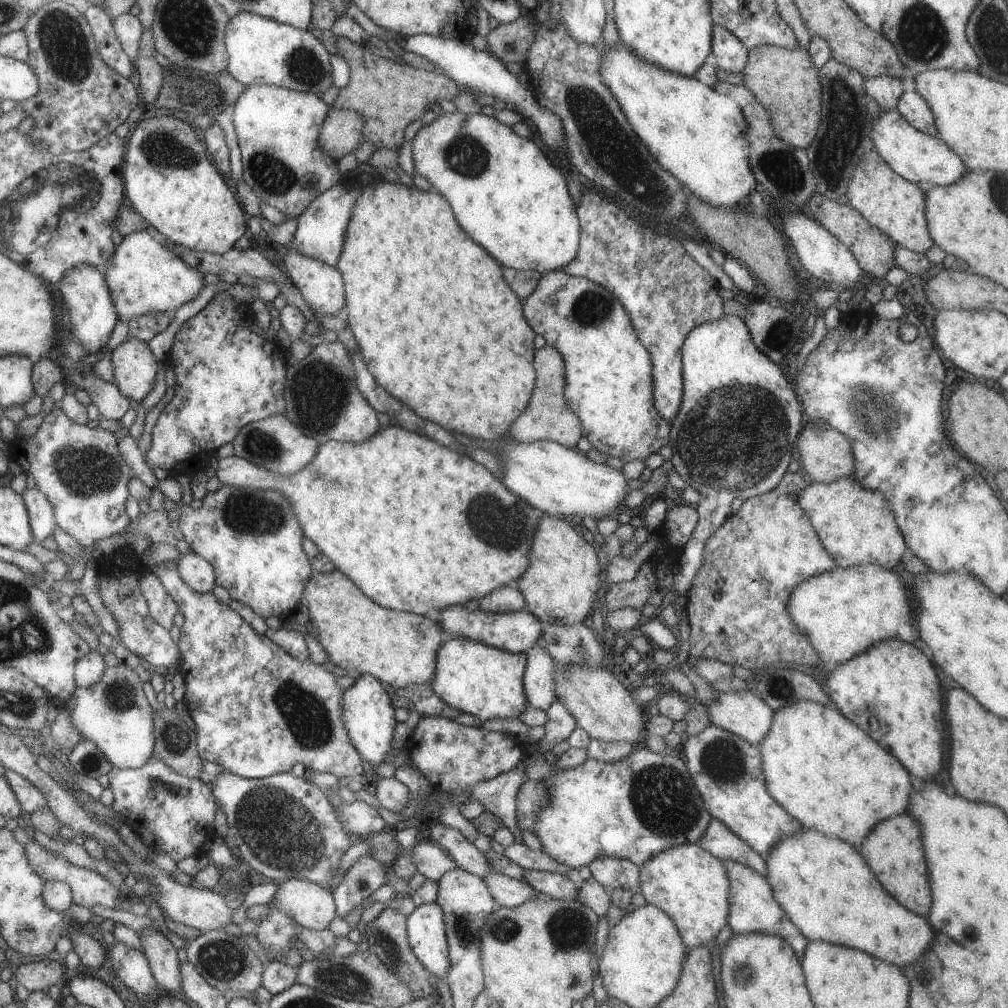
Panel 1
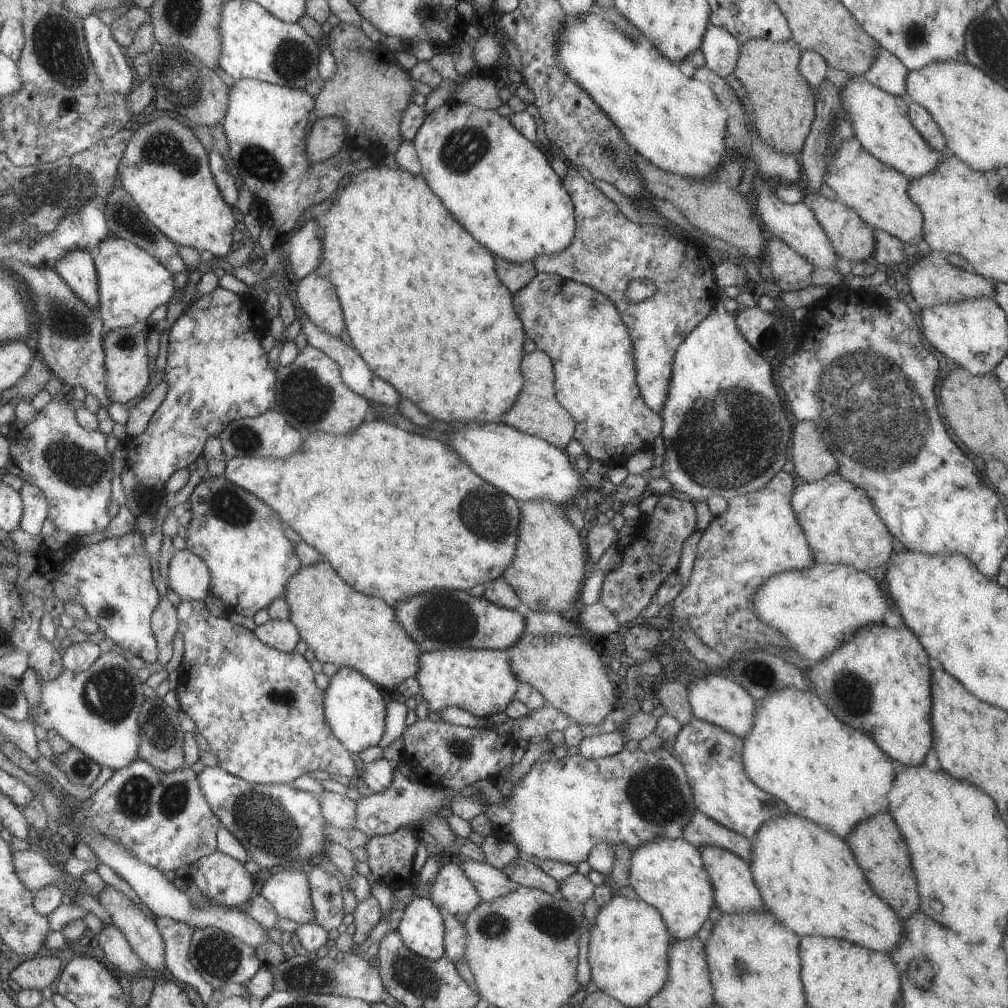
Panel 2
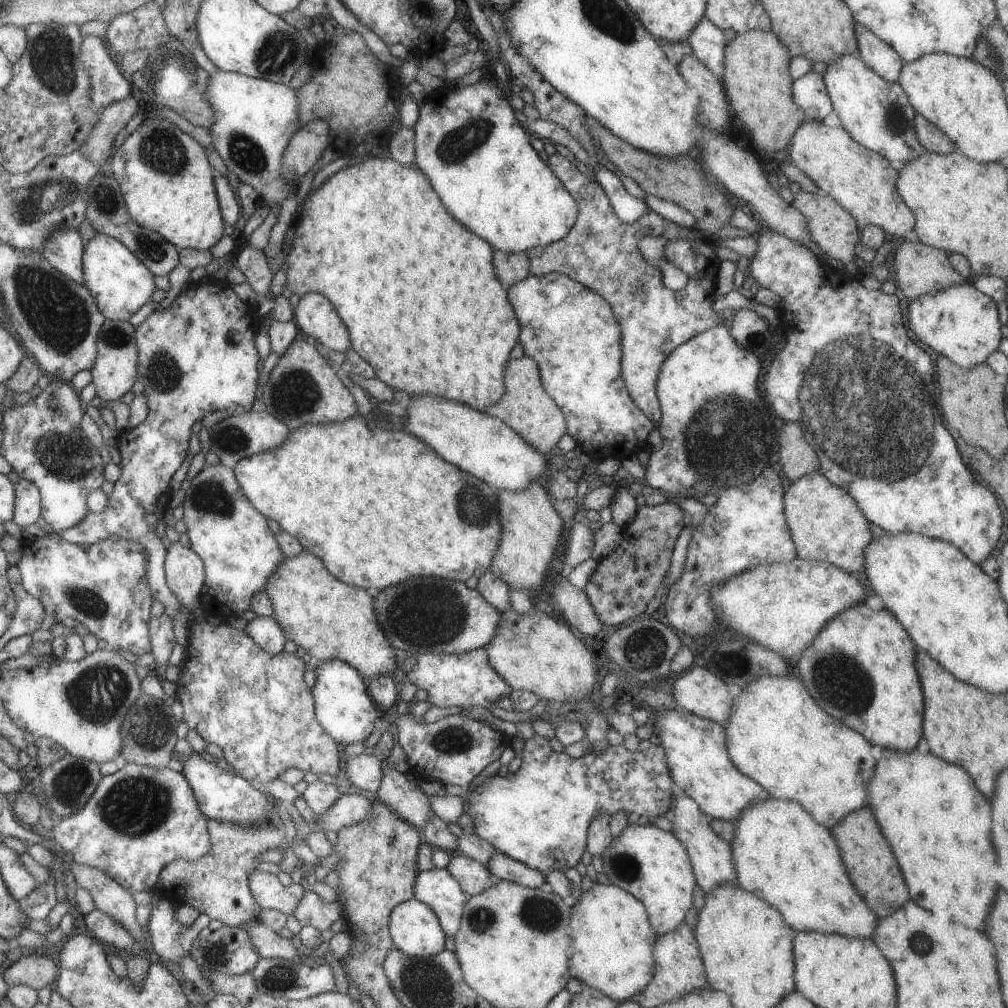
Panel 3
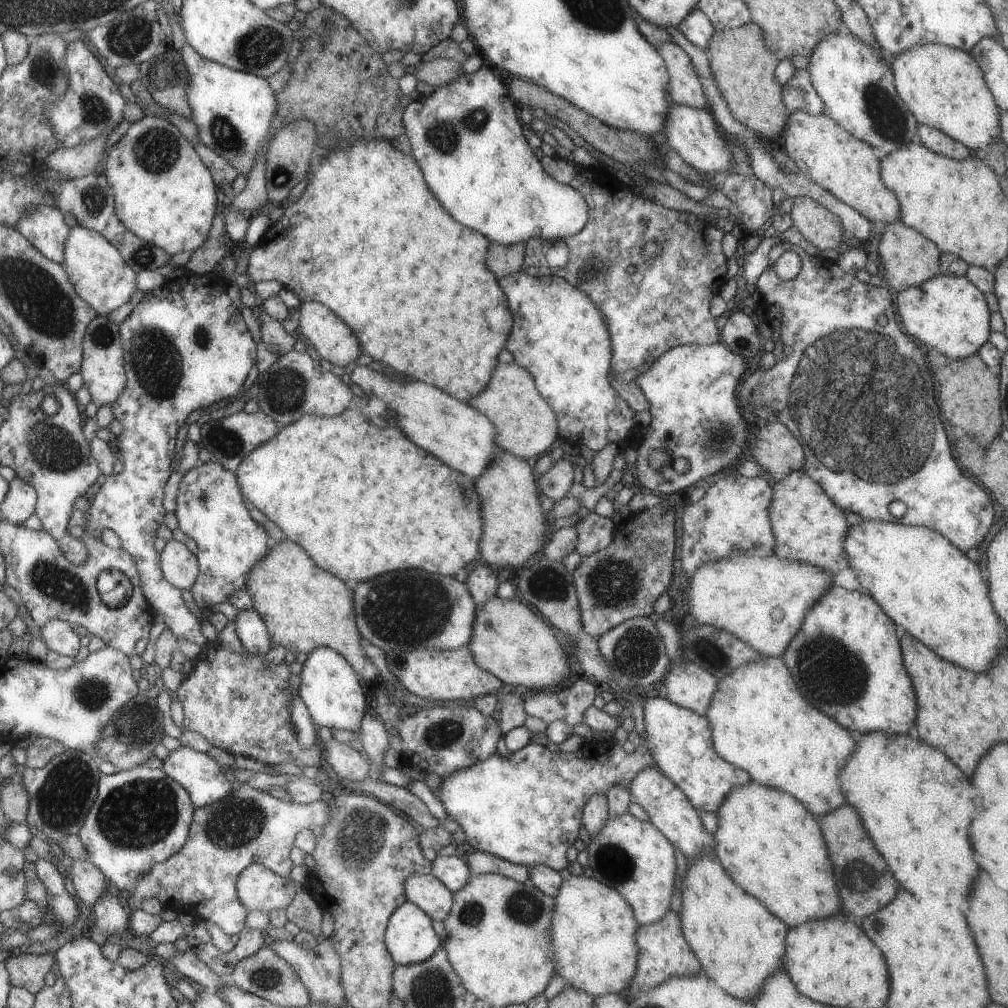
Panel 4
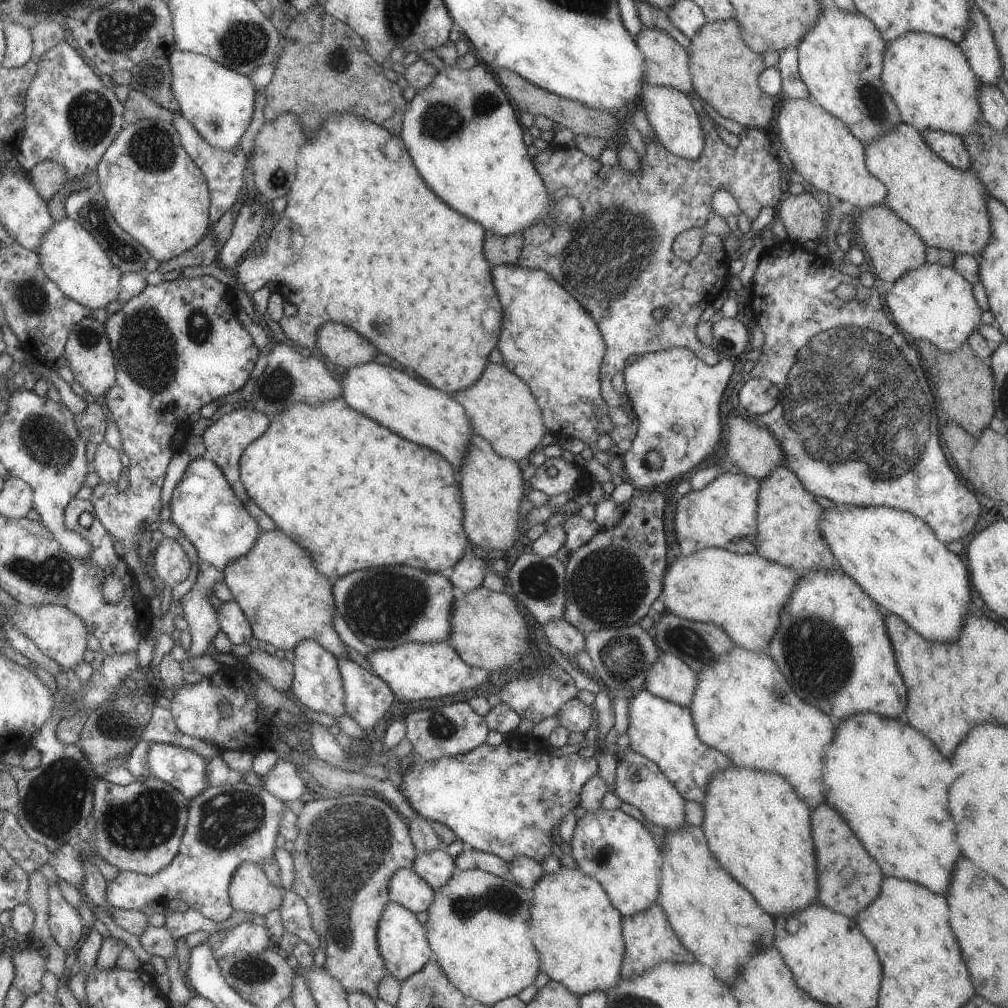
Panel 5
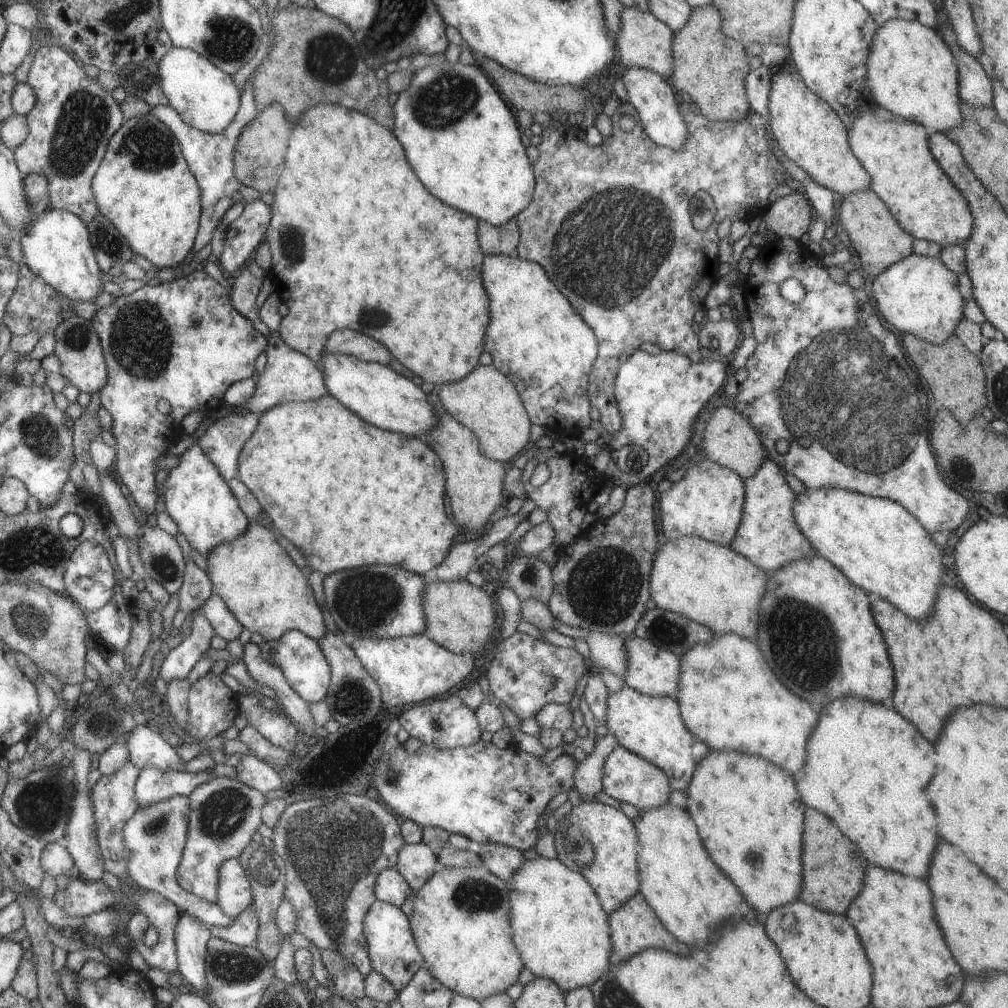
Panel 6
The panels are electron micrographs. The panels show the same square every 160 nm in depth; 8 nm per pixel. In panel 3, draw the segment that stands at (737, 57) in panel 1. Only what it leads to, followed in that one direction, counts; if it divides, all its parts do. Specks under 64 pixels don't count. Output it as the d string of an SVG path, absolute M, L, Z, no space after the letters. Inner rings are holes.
M703 16L684 41L692 48L692 55L719 78L722 75L723 47L728 37L727 33Z

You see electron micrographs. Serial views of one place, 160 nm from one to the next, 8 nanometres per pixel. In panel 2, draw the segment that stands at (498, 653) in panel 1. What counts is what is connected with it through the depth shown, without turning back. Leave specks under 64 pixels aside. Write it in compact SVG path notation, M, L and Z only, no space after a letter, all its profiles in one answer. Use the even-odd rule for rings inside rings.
M447 649L421 653L417 672L412 677L420 686L420 698L427 702L429 712L455 707L480 719L503 712L514 699L519 683L509 670L506 652L495 649Z

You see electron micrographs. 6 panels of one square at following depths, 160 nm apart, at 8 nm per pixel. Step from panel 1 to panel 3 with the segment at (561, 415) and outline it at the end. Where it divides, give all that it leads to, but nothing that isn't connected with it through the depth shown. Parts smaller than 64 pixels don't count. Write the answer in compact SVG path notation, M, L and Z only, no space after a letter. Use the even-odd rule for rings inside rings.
M525 356L519 360L509 360L505 366L503 384L505 384L505 390L501 400L487 405L484 412L504 422L521 440L537 452L542 455L547 454L566 433L566 422L557 405L545 394L534 360L529 360Z

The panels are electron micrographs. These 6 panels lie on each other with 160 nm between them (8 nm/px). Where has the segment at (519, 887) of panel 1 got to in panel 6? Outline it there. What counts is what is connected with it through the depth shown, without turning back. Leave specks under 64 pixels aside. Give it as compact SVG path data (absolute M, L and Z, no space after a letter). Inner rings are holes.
M403 843L397 851L393 868L403 877L411 891L416 891L436 869L437 857L421 843Z

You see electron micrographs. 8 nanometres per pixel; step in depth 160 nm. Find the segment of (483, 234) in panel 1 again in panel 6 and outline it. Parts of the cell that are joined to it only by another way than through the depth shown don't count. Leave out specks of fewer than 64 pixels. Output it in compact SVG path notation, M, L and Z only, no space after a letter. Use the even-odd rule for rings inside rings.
M445 59L444 63L412 70L408 87L398 93L392 105L391 132L403 147L411 170L429 194L491 226L501 226L509 218L515 219L533 194L534 174L519 139L521 131L514 110L477 63L463 65Z

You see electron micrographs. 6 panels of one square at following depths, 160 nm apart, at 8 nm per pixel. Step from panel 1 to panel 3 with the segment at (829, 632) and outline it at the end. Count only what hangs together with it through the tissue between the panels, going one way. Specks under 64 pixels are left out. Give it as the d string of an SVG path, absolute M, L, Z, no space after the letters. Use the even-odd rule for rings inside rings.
M796 557L787 564L761 562L745 568L720 583L708 588L709 606L718 620L727 628L747 636L763 648L776 652L784 659L797 658L804 648L811 644L814 636L824 627L826 620L855 603L863 603L865 596L855 575L849 574L823 561L803 560Z

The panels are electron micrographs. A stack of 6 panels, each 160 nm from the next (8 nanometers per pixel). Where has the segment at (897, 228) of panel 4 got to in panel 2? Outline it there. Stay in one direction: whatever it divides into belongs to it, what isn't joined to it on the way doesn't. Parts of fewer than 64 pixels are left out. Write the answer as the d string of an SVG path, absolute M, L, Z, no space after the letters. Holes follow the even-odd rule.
M930 253L920 254L919 260L907 270L907 282L910 294L920 309L943 303L956 303L966 298L993 296L992 281L974 272L965 272L947 262L947 259L931 256Z

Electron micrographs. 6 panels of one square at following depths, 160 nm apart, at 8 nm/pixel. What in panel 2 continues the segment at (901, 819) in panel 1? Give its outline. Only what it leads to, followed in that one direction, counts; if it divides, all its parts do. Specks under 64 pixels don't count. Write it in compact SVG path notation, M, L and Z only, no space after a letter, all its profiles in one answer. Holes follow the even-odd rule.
M873 814L867 820L862 820L849 832L845 838L849 850L853 852L856 863L865 874L866 881L871 884L871 890L893 910L902 920L909 918L917 908L917 892L915 892L915 880L911 872L911 864L907 858L907 848L891 820L889 814Z

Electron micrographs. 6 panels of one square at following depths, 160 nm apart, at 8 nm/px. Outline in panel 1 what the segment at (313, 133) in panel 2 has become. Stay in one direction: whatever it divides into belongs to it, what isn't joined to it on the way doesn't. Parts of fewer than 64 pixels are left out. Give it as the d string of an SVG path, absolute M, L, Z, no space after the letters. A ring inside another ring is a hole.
M329 109L323 119L317 146L337 161L361 144L362 118L354 110Z

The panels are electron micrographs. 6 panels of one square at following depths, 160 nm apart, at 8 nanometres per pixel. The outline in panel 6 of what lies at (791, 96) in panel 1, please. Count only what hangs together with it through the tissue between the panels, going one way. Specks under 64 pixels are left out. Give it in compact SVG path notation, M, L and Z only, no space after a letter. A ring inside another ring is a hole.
M711 3L690 10L689 19L685 24L673 31L672 70L667 80L675 92L685 93L690 98L692 104L697 106L698 112L706 120L737 121L751 112L744 94L744 79L750 72L748 56L741 43L721 33L720 23L719 12Z

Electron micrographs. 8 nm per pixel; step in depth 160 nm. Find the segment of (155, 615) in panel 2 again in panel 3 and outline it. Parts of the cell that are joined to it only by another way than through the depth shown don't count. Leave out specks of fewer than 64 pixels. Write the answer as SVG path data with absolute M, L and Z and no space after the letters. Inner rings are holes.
M163 613L159 617L148 620L148 635L150 636L150 653L154 657L154 666L166 665L167 658L173 650L173 629L171 619Z

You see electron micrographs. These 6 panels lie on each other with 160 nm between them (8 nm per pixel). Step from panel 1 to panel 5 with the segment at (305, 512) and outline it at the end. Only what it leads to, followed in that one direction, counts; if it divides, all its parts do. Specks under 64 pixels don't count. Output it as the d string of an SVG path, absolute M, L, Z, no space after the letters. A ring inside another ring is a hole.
M341 396L318 405L292 404L285 410L268 417L265 432L262 432L261 436L250 442L240 454L238 471L248 498L273 520L276 528L289 540L309 552L310 559L317 572L320 572L331 584L341 574L349 574L353 570L371 568L371 566L379 566L379 564L407 564L407 566L415 566L416 569L439 574L442 570L451 568L470 548L468 538L461 526L463 511L460 501L458 473L454 466L434 450L405 440L394 432L383 428L374 420L360 415Z

